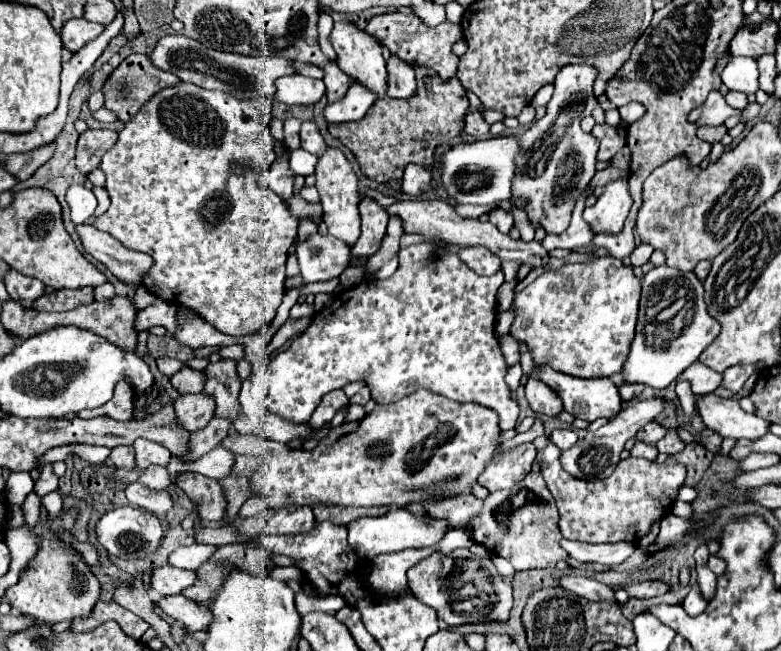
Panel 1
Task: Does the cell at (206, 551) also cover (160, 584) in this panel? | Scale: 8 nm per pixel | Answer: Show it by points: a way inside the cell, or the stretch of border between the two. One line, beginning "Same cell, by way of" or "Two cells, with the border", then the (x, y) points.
Two cells, with the border (168, 563), (171, 563), (173, 566), (177, 566), (177, 568), (191, 569), (197, 571)

